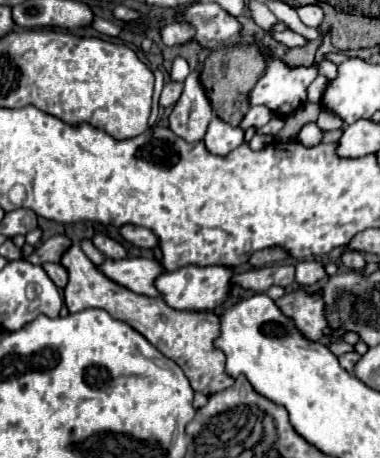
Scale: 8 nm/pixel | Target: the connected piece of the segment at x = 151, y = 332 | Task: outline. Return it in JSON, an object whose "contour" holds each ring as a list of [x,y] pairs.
{"contour":[[[71,244],[61,254],[61,264],[69,272],[69,282],[63,290],[65,306],[71,314],[87,310],[87,308],[101,308],[109,312],[113,318],[127,322],[131,328],[135,328],[139,334],[143,334],[161,354],[177,362],[185,376],[189,378],[195,392],[203,392],[205,396],[211,396],[219,390],[225,390],[235,382],[225,372],[225,354],[213,344],[215,338],[221,334],[221,322],[215,312],[193,312],[193,310],[175,310],[167,306],[161,298],[149,298],[135,294],[127,290],[125,286],[113,282],[107,278],[81,250],[79,244]]]}

